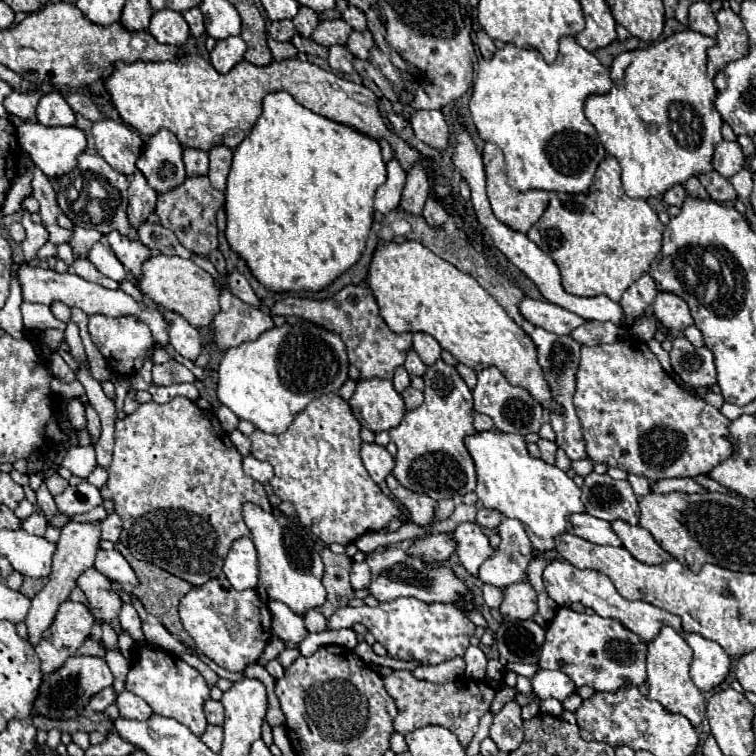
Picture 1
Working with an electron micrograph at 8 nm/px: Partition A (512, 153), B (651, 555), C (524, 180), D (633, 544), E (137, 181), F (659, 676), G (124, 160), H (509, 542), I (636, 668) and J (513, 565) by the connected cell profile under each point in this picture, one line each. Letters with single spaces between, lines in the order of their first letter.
A C
B D
E
F
G
H J
I

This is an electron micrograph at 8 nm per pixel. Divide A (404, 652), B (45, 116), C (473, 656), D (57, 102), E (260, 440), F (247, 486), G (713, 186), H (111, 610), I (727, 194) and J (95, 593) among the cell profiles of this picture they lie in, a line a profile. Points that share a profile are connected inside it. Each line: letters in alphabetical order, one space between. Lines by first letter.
A
B D
C
E
F
G I
H J

